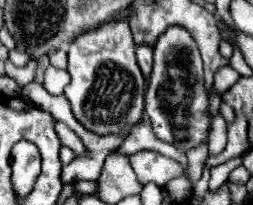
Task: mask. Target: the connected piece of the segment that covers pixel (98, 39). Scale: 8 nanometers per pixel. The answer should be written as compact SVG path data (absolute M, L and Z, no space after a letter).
M125 19L104 23L100 29L84 33L70 43L68 73L70 73L72 81L64 89L64 97L68 99L76 121L80 121L80 125L84 125L88 131L92 131L96 135L116 135L118 131L122 133L126 127L130 127L130 131L132 131L142 121L146 79L136 63L134 49L136 49L136 45L132 39L132 31L130 31L128 21Z

